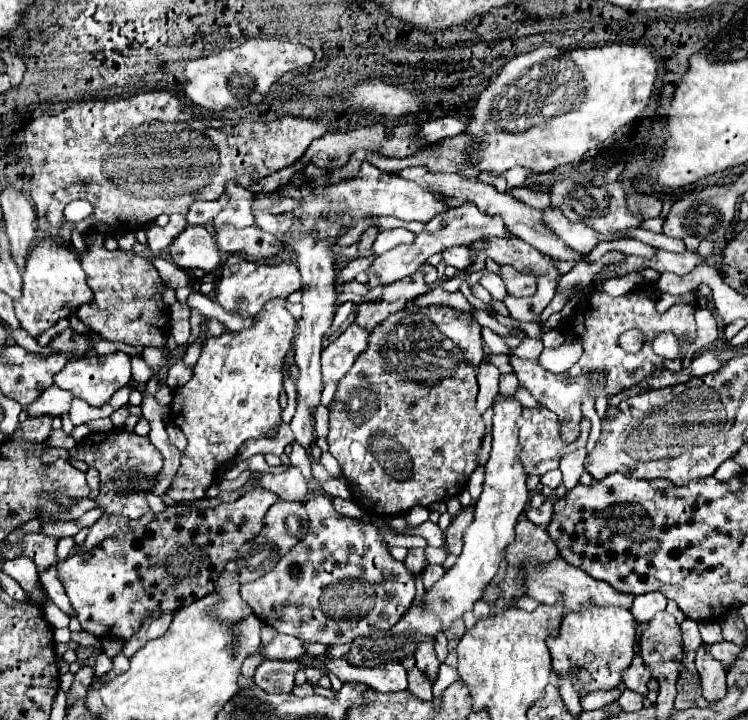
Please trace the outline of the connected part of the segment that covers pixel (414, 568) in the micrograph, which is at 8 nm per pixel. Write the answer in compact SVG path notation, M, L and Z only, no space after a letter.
M409 548L409 554L405 558L405 566L409 568L409 572L413 572L415 576L421 574L425 570L425 554L421 548Z

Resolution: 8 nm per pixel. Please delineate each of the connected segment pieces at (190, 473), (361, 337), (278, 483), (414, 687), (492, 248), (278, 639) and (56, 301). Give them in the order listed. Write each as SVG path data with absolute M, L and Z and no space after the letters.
M271 300L255 316L257 322L241 332L225 332L219 338L209 338L201 350L201 356L195 364L193 378L175 390L171 402L171 420L187 436L187 448L181 454L181 466L175 474L173 484L167 494L177 502L181 498L199 500L205 496L205 490L217 480L217 472L225 464L235 462L239 446L249 438L263 438L273 426L281 424L279 394L283 392L283 358L291 346L295 334L295 318L287 312L285 300Z
M353 324L349 330L345 330L337 342L329 344L321 354L321 374L323 374L323 386L329 382L339 382L349 368L353 366L353 360L365 350L369 332Z
M291 466L289 472L285 474L261 474L259 482L257 482L263 490L269 490L277 496L281 496L283 500L295 500L295 502L305 502L307 498L307 482L301 476L301 472Z
M413 668L413 670L407 674L407 678L409 678L409 688L407 688L407 690L409 690L413 696L417 696L417 698L423 700L423 702L431 702L431 700L433 700L429 680L425 680L425 674L419 672L419 668Z
M489 238L487 244L475 242L471 248L483 248L483 252L499 266L509 264L519 272L531 272L533 276L549 276L549 280L559 278L557 268L553 266L553 258L535 250L519 238Z
M275 634L275 638L259 648L261 656L269 660L299 660L305 654L303 640L289 634Z
M41 242L29 256L23 272L23 298L15 302L15 312L21 326L33 336L39 338L47 328L57 324L61 318L75 316L77 308L93 302L93 292L87 286L85 272L79 262L79 254L59 246L57 242Z

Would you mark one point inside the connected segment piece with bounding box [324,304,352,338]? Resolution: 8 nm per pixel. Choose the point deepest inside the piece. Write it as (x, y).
(342, 313)

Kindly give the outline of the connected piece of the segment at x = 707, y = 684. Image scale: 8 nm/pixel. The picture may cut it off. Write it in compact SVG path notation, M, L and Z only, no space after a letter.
M701 646L697 650L697 658L695 658L695 666L697 672L701 676L701 688L703 688L703 698L707 702L717 702L727 694L727 686L725 686L725 676L727 670L725 666L709 656L707 646Z

